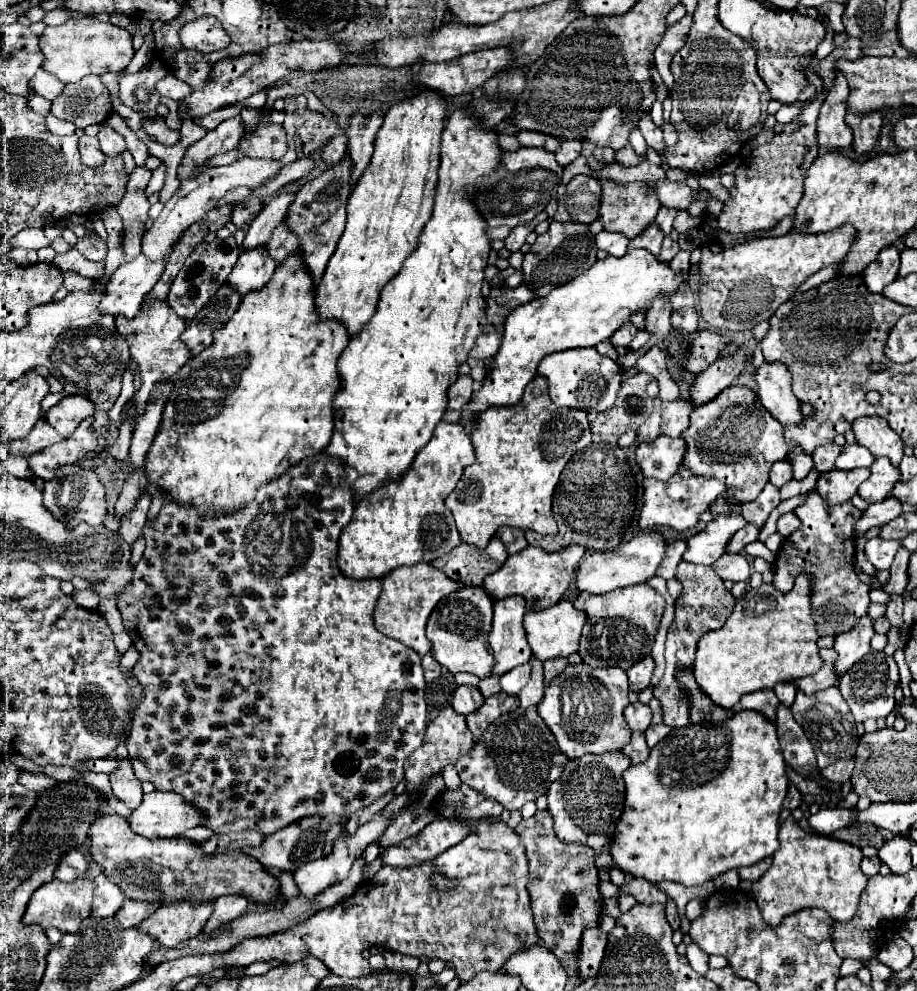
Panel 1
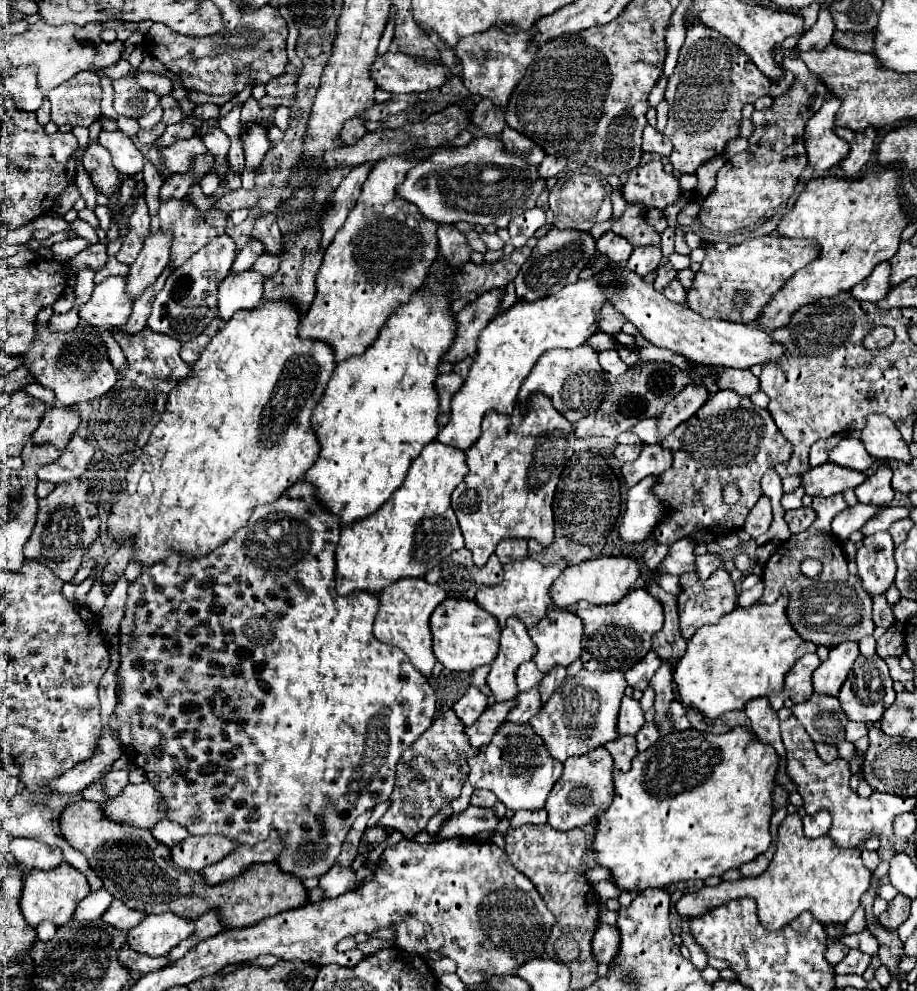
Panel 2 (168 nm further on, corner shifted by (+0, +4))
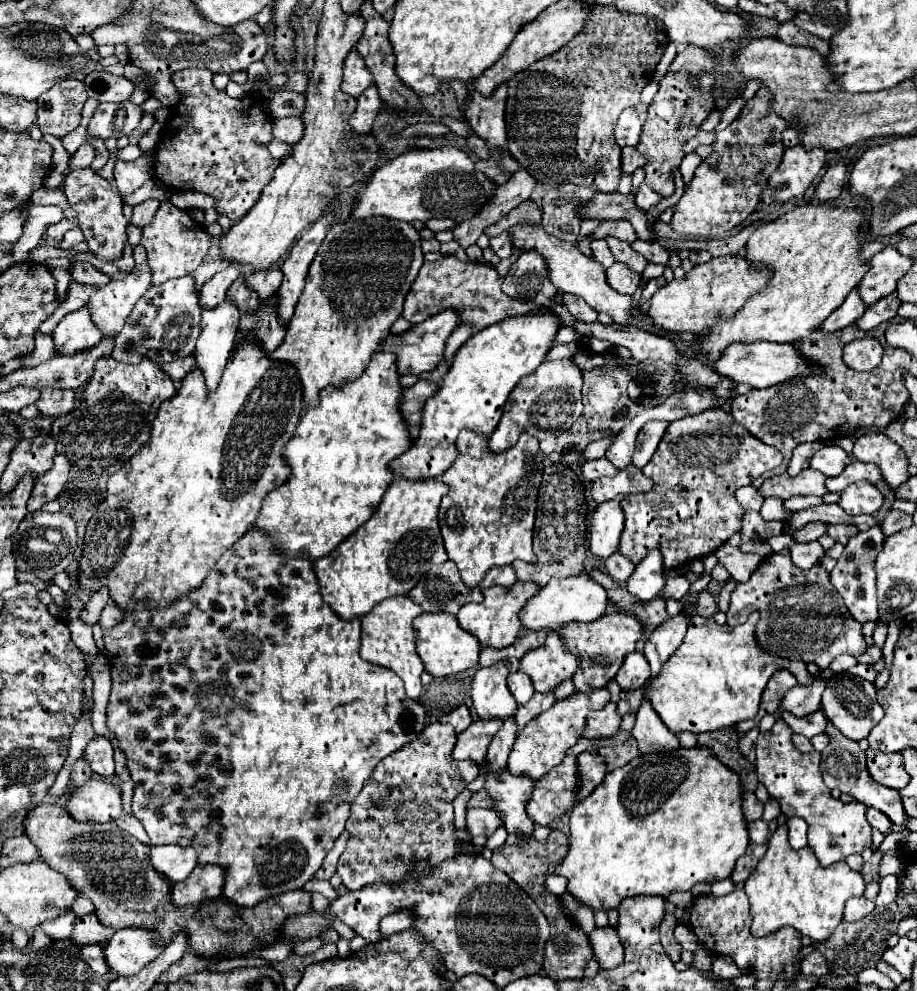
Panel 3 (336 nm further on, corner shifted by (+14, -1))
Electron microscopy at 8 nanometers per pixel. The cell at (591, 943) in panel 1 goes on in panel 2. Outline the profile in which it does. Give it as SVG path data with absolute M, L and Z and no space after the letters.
M599 924L593 938L593 954L599 964L609 964L619 950L619 930L609 924Z

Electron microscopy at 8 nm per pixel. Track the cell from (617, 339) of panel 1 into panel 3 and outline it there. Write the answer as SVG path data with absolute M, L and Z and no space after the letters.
M561 293L561 303L567 307L567 311L569 311L575 319L587 321L587 323L597 321L597 311L593 311L593 307L589 307L581 297L569 295L569 293Z

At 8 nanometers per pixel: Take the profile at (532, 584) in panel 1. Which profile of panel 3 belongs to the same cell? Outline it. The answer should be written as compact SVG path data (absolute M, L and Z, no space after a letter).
M515 583L511 589L503 589L499 585L483 589L483 597L485 597L483 603L467 603L465 607L461 607L461 611L457 613L457 621L459 621L461 629L465 629L473 637L477 637L477 641L483 649L485 647L493 647L493 649L509 647L517 639L517 633L521 631L521 621L519 621L521 607L537 591L539 591L539 587L533 583Z

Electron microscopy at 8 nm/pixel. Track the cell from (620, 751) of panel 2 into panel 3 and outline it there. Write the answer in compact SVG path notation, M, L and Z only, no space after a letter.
M581 753L577 757L577 775L581 775L581 787L577 791L577 801L583 801L587 795L591 795L591 791L603 781L607 773L607 767L603 763L603 759L595 753Z

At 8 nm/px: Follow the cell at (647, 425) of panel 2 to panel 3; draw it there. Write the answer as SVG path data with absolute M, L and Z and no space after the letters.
M601 437L601 439L593 441L593 443L589 443L589 445L583 449L581 457L583 457L585 461L589 461L589 459L601 459L601 457L605 455L607 447L611 445L611 441L613 441L613 437Z

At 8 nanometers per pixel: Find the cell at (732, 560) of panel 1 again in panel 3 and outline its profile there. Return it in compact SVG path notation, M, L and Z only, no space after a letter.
M725 543L723 547L719 547L715 551L719 563L731 573L731 577L735 581L747 581L751 577L751 573L759 567L759 563L763 561L759 555L755 553L743 553L737 547Z

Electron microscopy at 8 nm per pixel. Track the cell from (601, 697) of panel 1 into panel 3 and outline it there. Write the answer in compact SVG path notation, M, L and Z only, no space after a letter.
M605 687L593 693L575 693L563 701L557 701L549 711L545 711L543 715L527 723L527 727L517 735L517 741L509 755L507 771L511 775L527 775L533 781L543 777L547 771L559 765L567 749L571 749L577 743L577 739L581 737L581 731L585 729L587 713L601 709L607 703L609 703L609 691Z

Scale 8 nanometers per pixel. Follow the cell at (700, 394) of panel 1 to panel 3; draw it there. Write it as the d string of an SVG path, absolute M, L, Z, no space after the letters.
M649 421L643 425L643 429L637 435L637 445L635 445L635 453L633 453L633 465L637 467L645 467L649 463L649 459L653 457L663 433L667 429L667 421Z

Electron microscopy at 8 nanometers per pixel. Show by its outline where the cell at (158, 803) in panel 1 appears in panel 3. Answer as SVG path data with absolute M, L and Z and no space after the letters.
M91 779L71 793L65 809L77 821L109 823L123 813L121 791L117 785L105 783L103 779Z

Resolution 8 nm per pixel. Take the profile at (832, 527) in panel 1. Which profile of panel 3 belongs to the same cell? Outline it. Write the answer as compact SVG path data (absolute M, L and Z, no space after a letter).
M789 551L773 553L763 559L751 579L733 589L727 625L735 627L743 623L753 611L759 611L759 623L755 627L757 641L761 643L761 649L771 655L817 663L825 669L843 653L859 657L867 649L861 623L851 619L841 595L829 583L829 573L821 565L815 565L809 571L797 569L791 563Z

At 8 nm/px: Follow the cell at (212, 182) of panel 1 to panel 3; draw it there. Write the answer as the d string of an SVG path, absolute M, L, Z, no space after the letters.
M135 267L121 281L111 281L93 293L87 301L93 323L103 337L117 337L131 315L137 299L151 287L149 267Z

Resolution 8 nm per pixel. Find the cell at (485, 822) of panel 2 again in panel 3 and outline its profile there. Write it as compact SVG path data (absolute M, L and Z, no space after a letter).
M469 809L467 811L467 829L471 835L493 835L501 827L501 817L493 809Z

